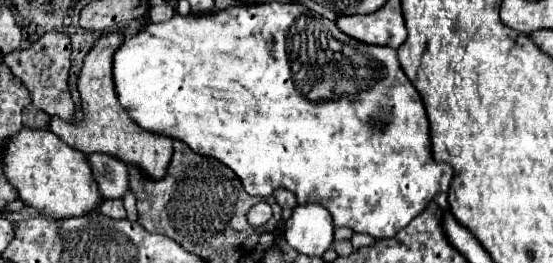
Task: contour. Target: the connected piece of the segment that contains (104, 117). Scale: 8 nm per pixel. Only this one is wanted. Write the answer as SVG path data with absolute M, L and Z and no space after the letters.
M122 30L104 36L84 60L84 66L78 76L78 92L80 92L84 118L80 122L69 123L52 116L48 129L58 134L58 138L62 138L66 144L70 144L72 148L84 154L100 152L100 154L114 156L128 166L136 166L146 178L160 180L166 174L168 162L172 158L172 138L162 138L146 130L138 130L138 126L134 126L134 122L126 118L126 112L122 110L122 106L118 106L118 100L114 98L114 82L110 78L110 64L112 64L114 50L118 50L122 40L124 40Z

